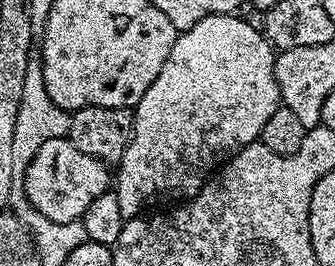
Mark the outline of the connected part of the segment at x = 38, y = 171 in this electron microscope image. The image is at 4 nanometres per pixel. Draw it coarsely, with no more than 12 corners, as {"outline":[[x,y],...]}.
{"outline":[[68,137],[25,168],[32,210],[66,223],[111,187],[111,171]]}

